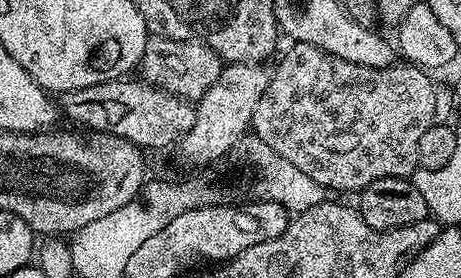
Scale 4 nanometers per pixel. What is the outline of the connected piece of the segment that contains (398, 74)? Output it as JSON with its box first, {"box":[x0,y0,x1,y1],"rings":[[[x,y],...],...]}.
{"box":[252,43,435,193],"rings":[[[310,43],[292,44],[293,48],[282,57],[276,60],[277,68],[272,68],[269,84],[267,85],[267,93],[263,93],[263,97],[259,97],[259,105],[255,108],[253,114],[252,134],[258,135],[262,139],[264,146],[273,154],[283,157],[291,165],[295,165],[295,169],[299,169],[303,173],[307,173],[307,177],[311,177],[311,181],[315,181],[319,185],[323,185],[328,192],[333,191],[353,191],[359,193],[367,185],[371,185],[371,181],[379,181],[383,177],[399,177],[404,179],[412,176],[418,170],[417,150],[419,149],[419,137],[423,137],[423,133],[427,133],[427,129],[432,127],[435,122],[435,83],[434,80],[428,79],[426,72],[420,67],[412,65],[394,65],[392,67],[368,67],[367,65],[355,65],[351,61],[343,61],[339,57],[335,57],[331,53],[327,53],[323,49],[319,49]]]}

